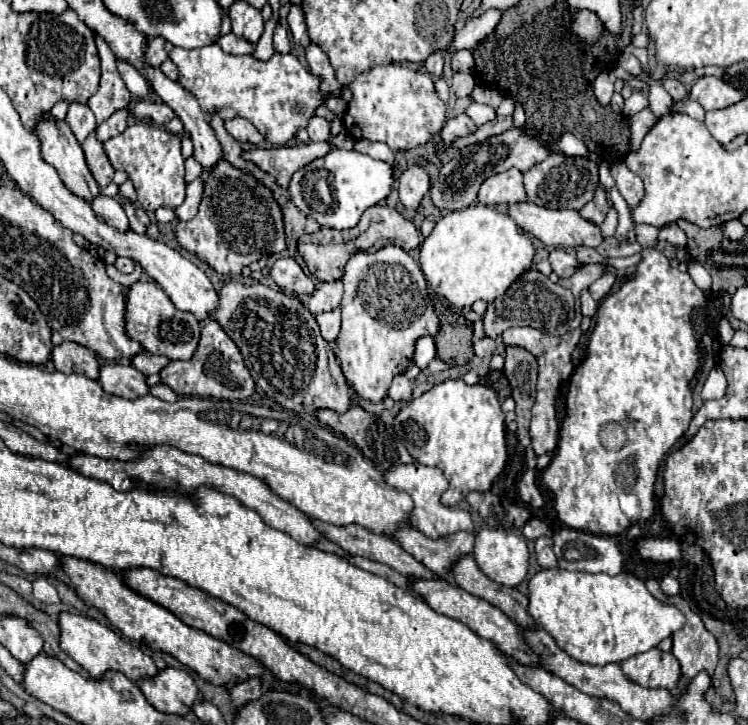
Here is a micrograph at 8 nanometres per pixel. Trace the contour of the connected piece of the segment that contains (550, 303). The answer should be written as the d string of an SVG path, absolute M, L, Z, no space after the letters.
M529 268L509 286L503 298L497 298L487 306L487 312L483 316L483 326L489 338L501 336L503 330L511 326L531 326L537 330L545 330L551 336L563 336L569 332L569 324L573 316L575 316L575 298L571 290L553 284L539 270Z

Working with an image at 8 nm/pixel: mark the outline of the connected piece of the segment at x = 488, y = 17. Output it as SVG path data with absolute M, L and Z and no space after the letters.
M489 10L487 14L481 14L475 20L469 20L459 32L455 32L455 36L451 38L451 42L447 44L445 52L459 52L459 50L471 50L473 46L477 46L481 40L485 40L489 34L495 32L495 26L501 20L501 10Z

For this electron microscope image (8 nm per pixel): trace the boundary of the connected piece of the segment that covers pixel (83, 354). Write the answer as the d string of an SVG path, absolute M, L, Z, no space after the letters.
M63 340L59 346L53 346L51 362L55 364L55 370L65 372L65 374L75 372L91 380L97 380L99 376L99 362L97 362L95 352L77 342Z

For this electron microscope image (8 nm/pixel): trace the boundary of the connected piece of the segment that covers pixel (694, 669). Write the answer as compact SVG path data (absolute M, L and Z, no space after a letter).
M647 580L645 586L659 602L677 606L687 618L685 626L673 634L673 648L671 648L671 654L681 664L681 674L691 680L695 674L705 670L711 676L717 664L719 646L715 636L707 632L707 628L703 626L699 614L693 612L691 606L681 596L665 596L657 580Z

